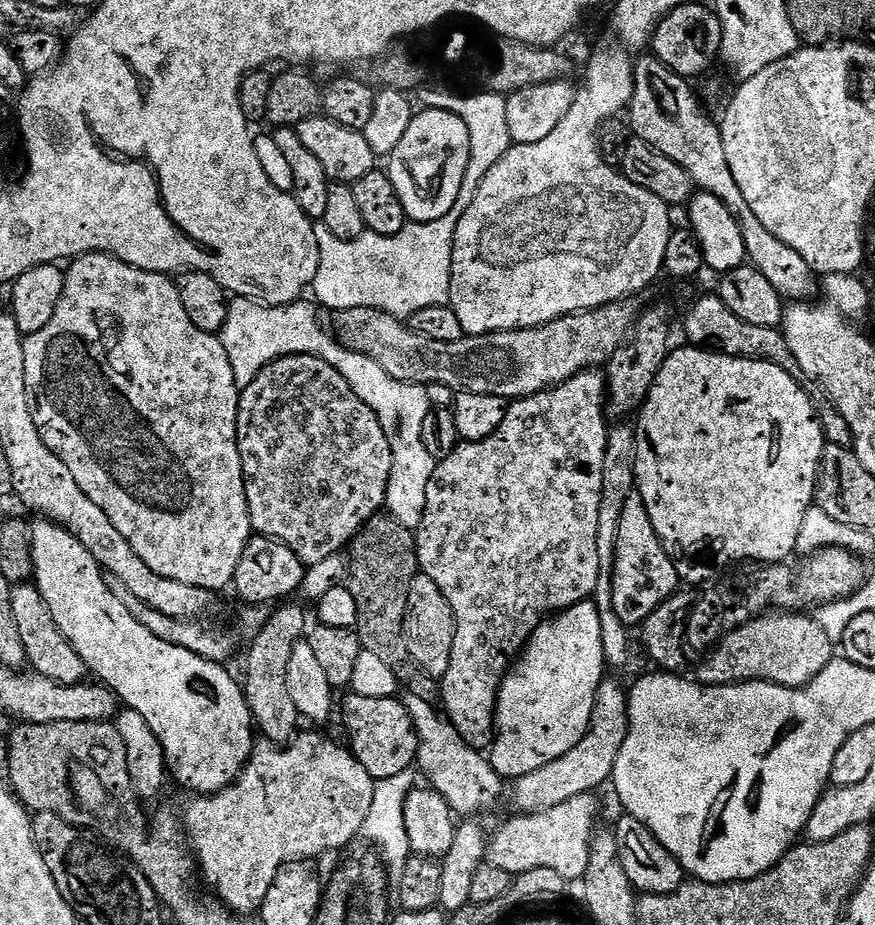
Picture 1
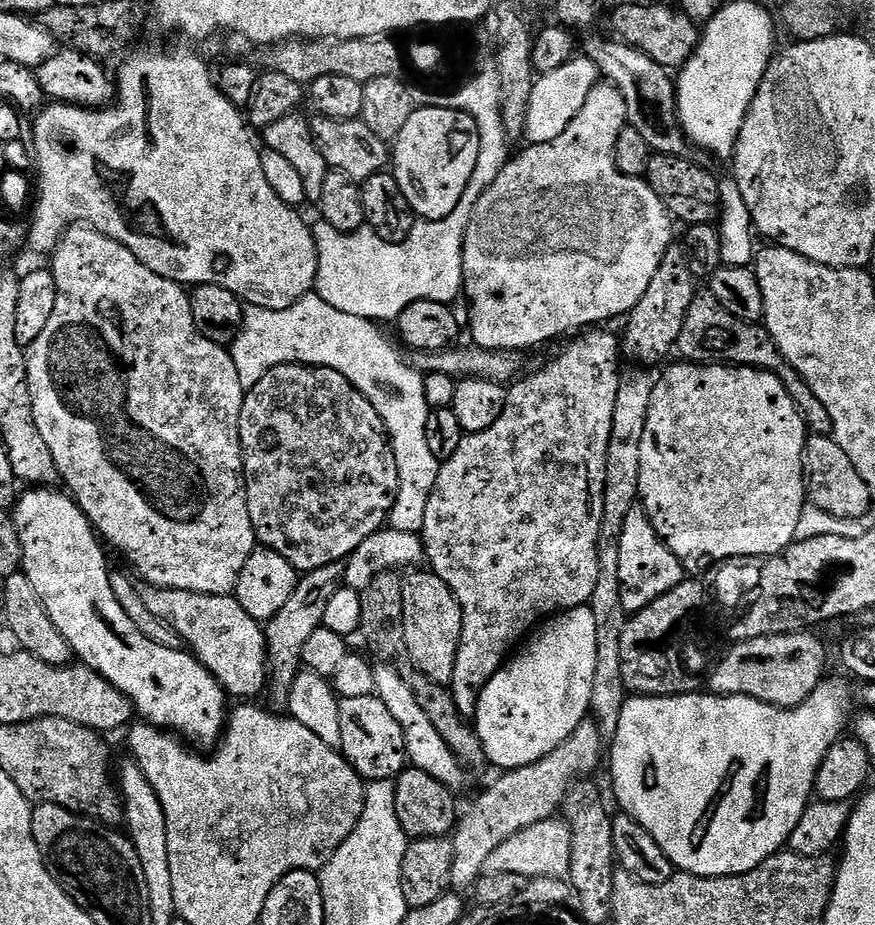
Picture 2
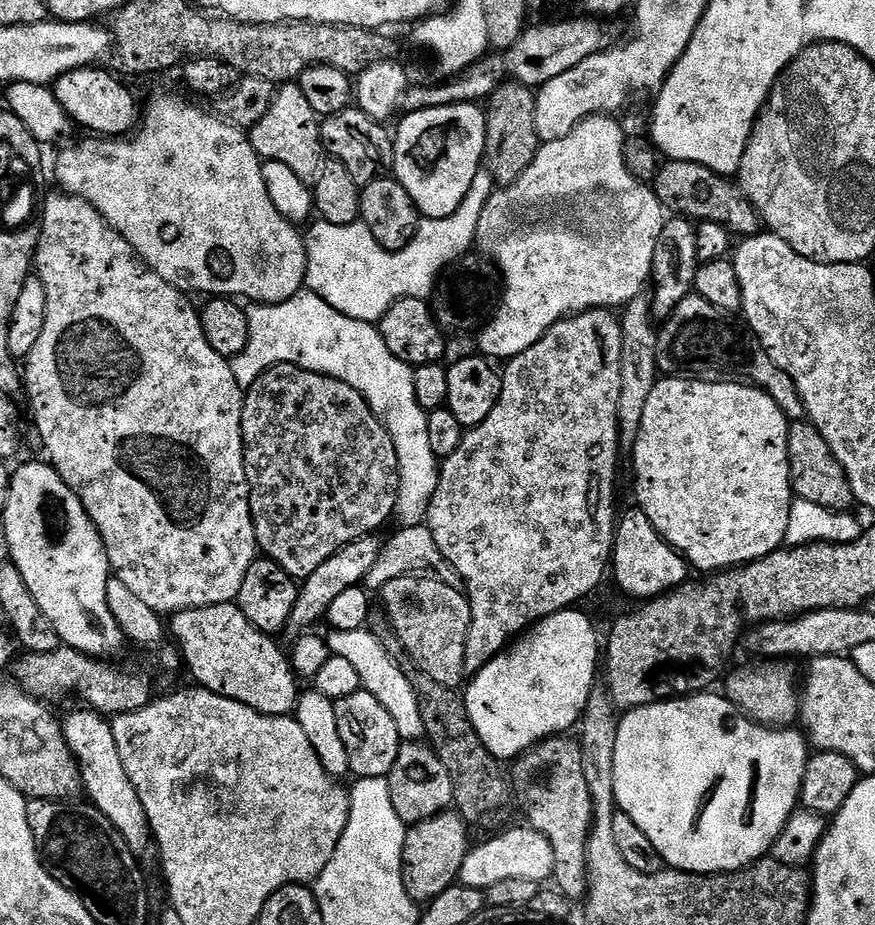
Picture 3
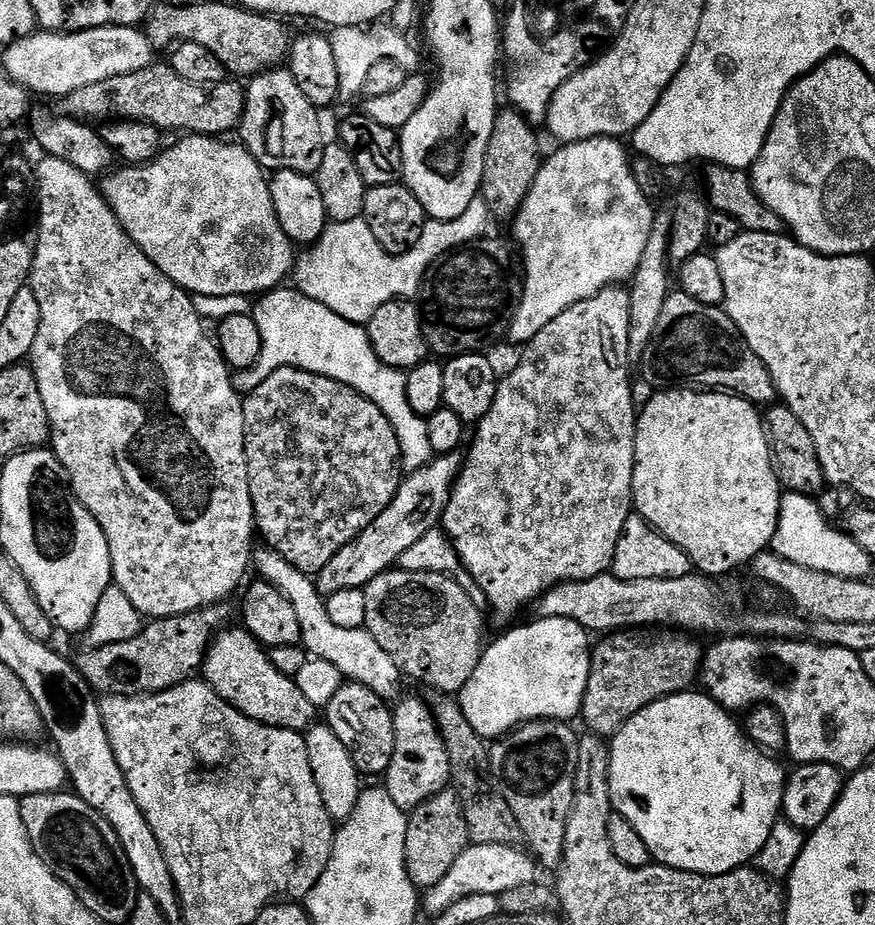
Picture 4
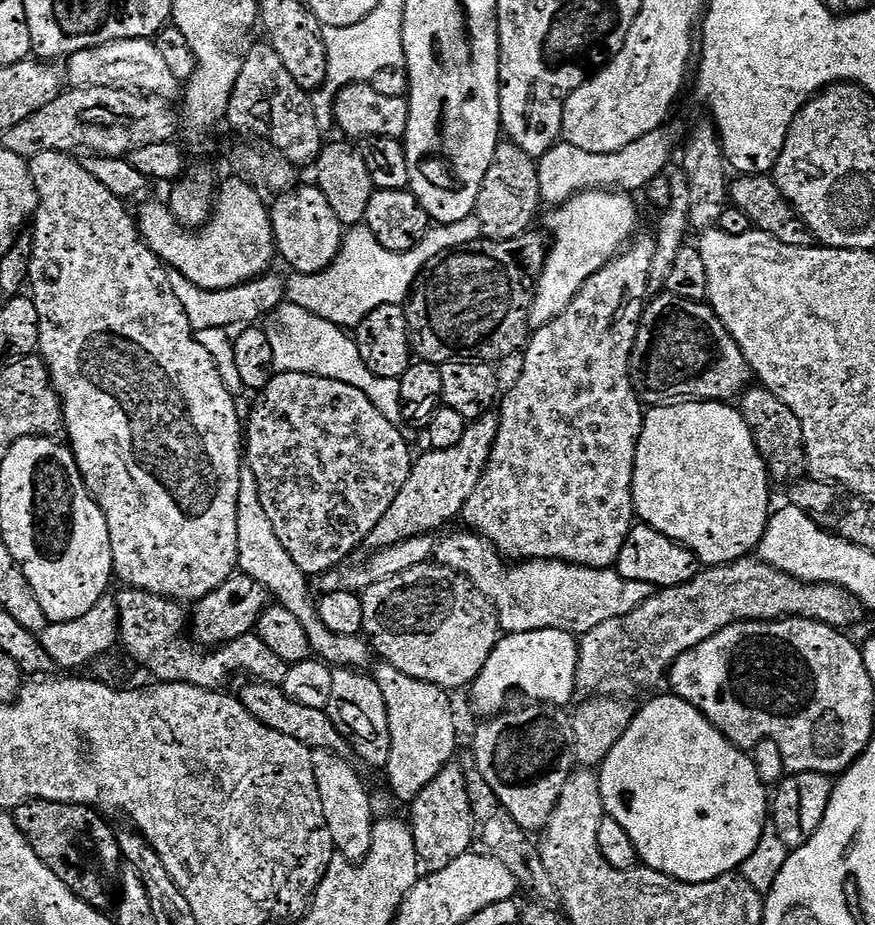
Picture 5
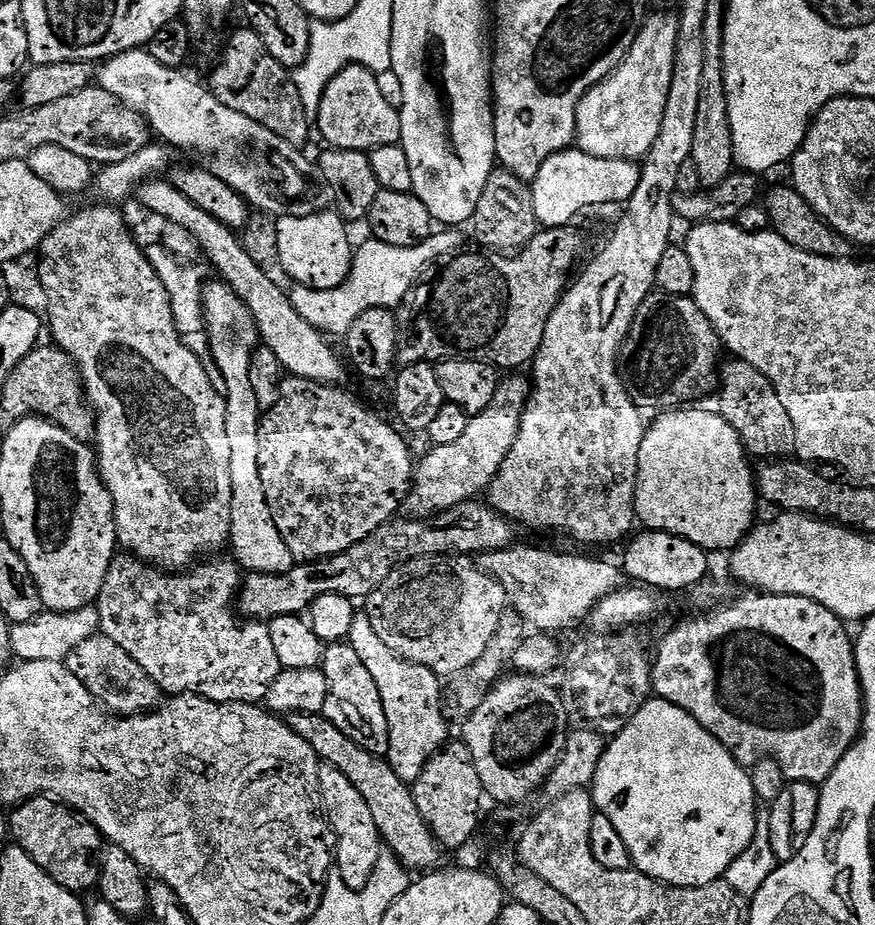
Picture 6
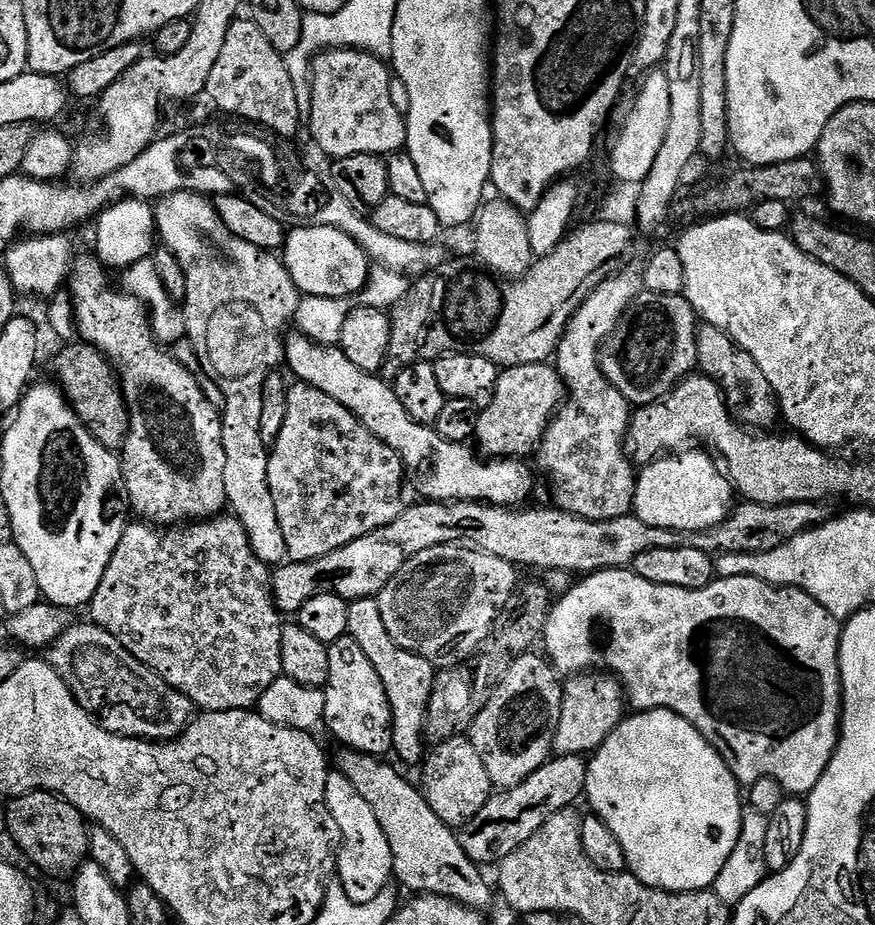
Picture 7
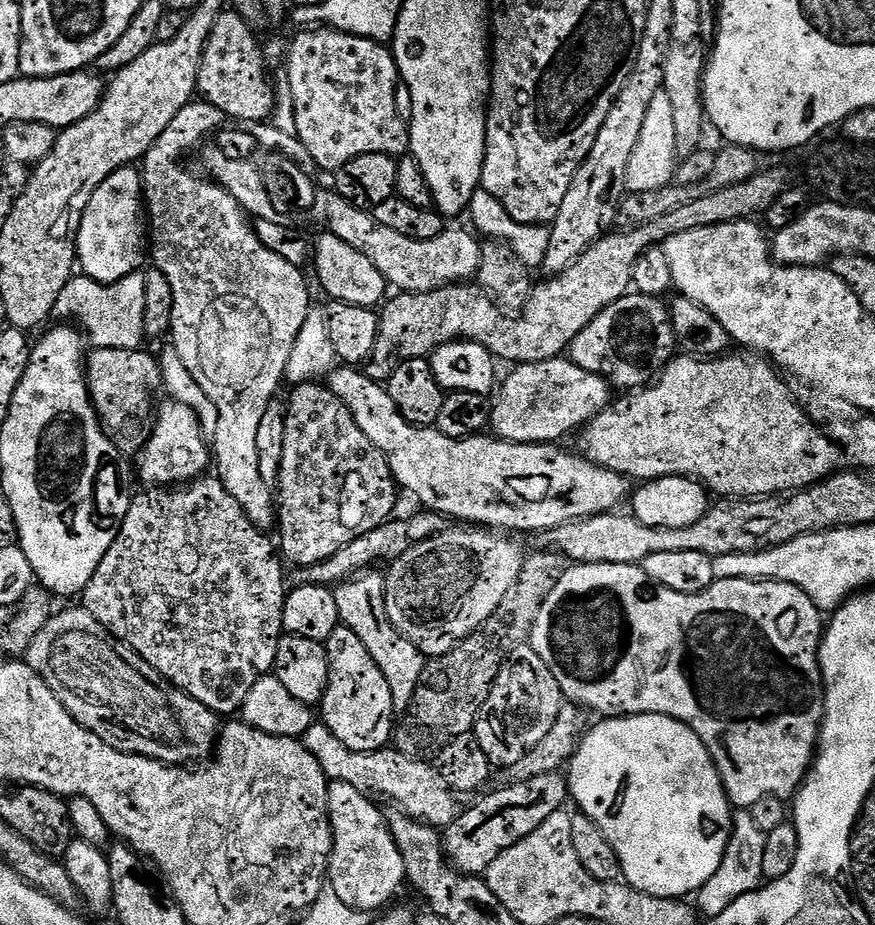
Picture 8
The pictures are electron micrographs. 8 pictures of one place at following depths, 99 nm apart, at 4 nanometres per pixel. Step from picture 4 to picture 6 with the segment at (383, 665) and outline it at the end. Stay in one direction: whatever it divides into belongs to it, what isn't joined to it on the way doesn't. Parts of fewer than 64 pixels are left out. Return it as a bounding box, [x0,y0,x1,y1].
[202,282,294,574]

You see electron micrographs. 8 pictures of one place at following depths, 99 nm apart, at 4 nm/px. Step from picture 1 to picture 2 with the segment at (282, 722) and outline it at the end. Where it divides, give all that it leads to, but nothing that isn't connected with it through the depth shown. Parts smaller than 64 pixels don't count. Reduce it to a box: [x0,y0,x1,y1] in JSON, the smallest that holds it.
[263,564,342,709]

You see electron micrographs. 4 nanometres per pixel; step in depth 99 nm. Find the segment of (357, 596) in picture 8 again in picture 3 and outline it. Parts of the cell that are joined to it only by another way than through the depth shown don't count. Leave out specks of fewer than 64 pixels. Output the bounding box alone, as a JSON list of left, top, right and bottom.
[387,742,454,826]

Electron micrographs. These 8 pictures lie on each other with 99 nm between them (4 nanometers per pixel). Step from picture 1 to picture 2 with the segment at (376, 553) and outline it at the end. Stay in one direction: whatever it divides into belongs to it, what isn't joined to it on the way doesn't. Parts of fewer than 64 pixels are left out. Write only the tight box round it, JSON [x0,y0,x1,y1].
[359,572,485,769]

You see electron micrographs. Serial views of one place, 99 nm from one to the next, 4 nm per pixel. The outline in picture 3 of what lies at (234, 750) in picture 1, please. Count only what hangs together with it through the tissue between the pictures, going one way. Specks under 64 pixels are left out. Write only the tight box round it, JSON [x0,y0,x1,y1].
[2,463,126,657]

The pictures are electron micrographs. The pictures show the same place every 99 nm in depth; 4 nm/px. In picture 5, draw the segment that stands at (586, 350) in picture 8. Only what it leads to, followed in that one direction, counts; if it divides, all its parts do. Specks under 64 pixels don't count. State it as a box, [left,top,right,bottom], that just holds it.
[628,290,754,406]

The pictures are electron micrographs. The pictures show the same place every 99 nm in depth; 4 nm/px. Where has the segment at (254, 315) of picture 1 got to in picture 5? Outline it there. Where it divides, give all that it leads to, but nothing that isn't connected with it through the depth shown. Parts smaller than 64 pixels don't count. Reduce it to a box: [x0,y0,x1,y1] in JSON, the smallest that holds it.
[267,302,403,425]

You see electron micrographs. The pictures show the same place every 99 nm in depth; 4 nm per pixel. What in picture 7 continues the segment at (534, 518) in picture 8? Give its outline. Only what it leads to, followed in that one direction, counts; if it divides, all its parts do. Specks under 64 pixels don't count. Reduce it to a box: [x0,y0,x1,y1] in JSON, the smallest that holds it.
[283,330,536,506]

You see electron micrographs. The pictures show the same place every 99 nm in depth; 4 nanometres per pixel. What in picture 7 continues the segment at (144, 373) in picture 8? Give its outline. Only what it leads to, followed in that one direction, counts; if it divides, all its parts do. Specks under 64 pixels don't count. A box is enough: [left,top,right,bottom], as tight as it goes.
[52,342,130,449]

